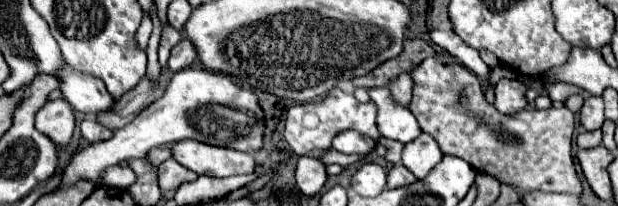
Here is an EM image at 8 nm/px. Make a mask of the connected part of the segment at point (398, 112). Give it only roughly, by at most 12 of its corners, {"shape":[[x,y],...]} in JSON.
{"shape":[[369,87],[379,107],[383,137],[411,141],[421,129],[407,107],[391,101],[387,87]]}

